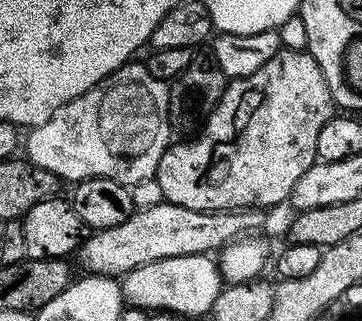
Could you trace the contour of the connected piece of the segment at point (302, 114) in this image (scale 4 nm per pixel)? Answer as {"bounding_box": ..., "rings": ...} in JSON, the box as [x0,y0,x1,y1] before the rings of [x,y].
{"bounding_box":[155,48,333,210],"rings":[[[281,48],[258,72],[229,81],[222,100],[189,142],[169,145],[155,176],[164,201],[195,210],[247,210],[287,203],[294,184],[316,165],[318,132],[333,117],[332,93],[322,68],[307,52]]]}

